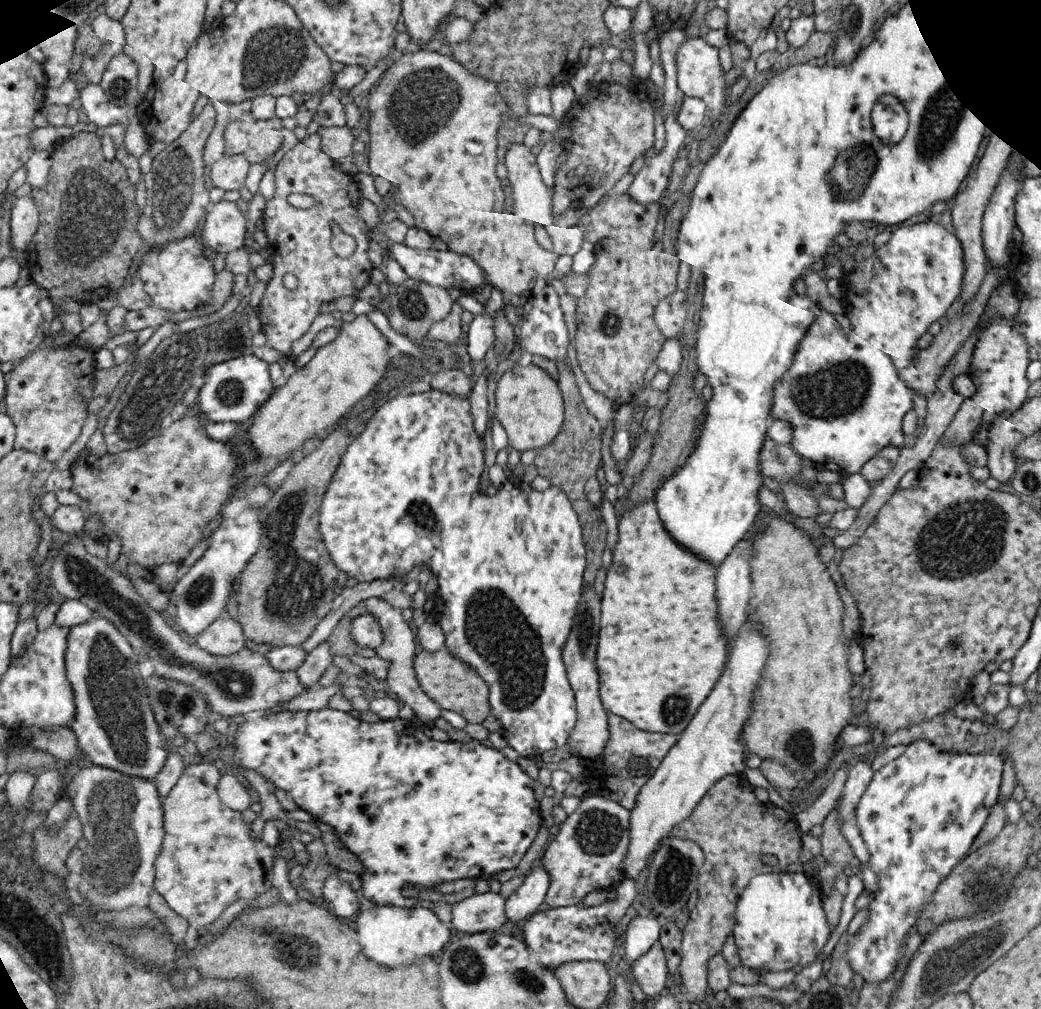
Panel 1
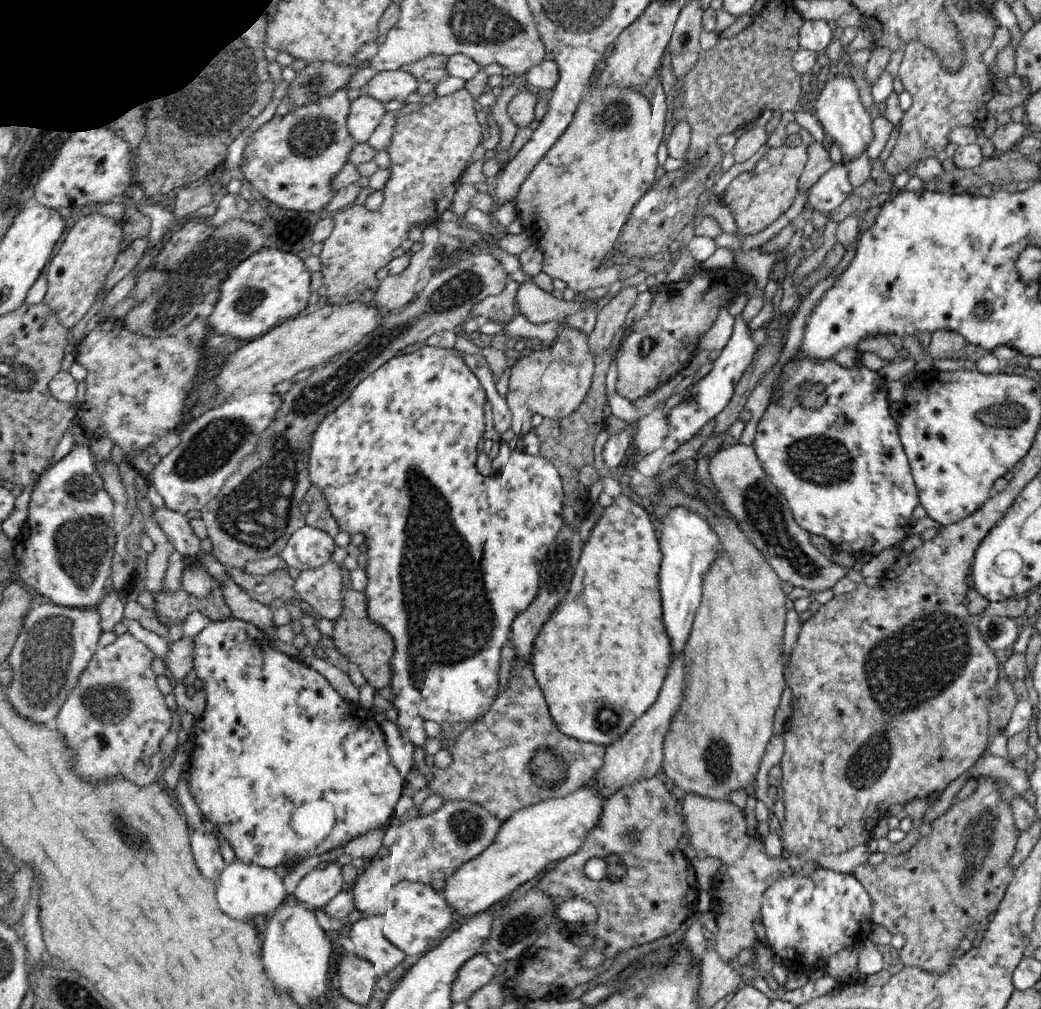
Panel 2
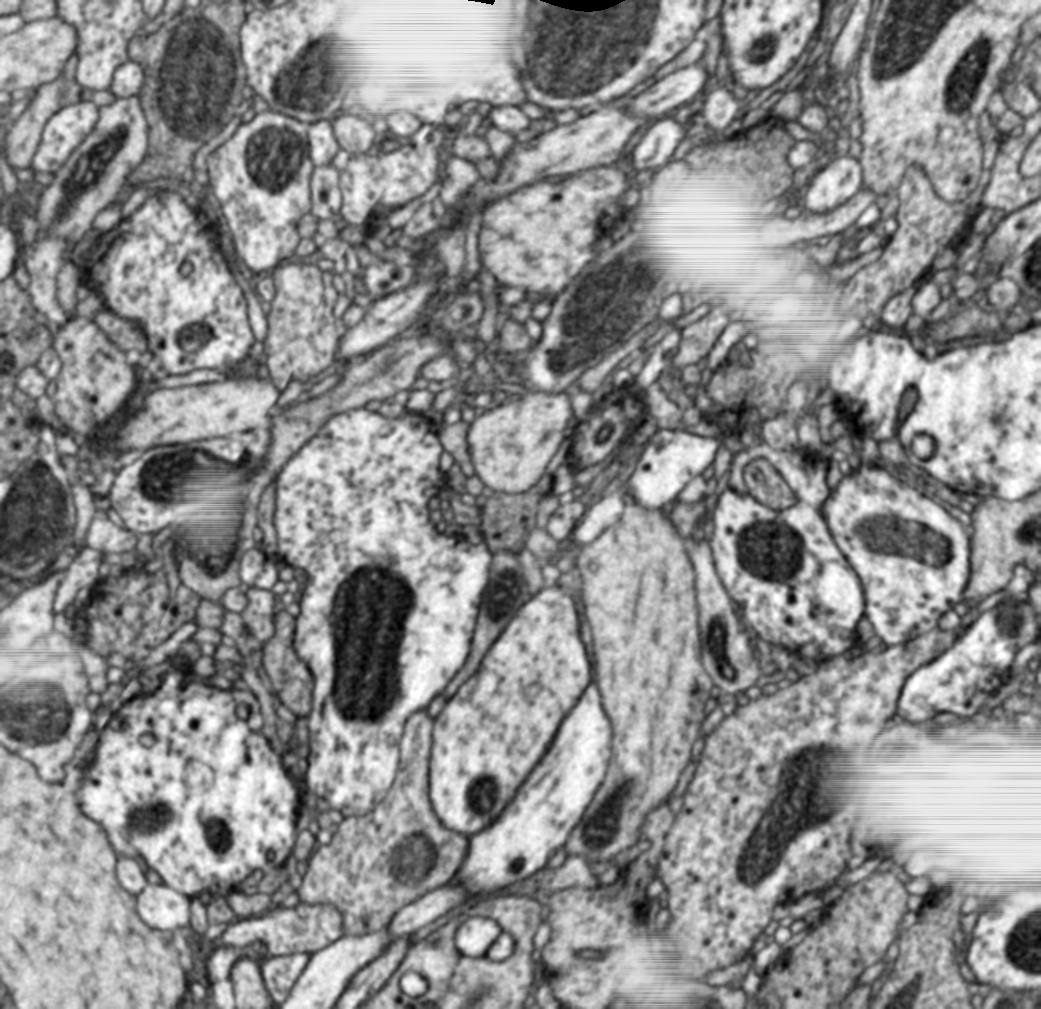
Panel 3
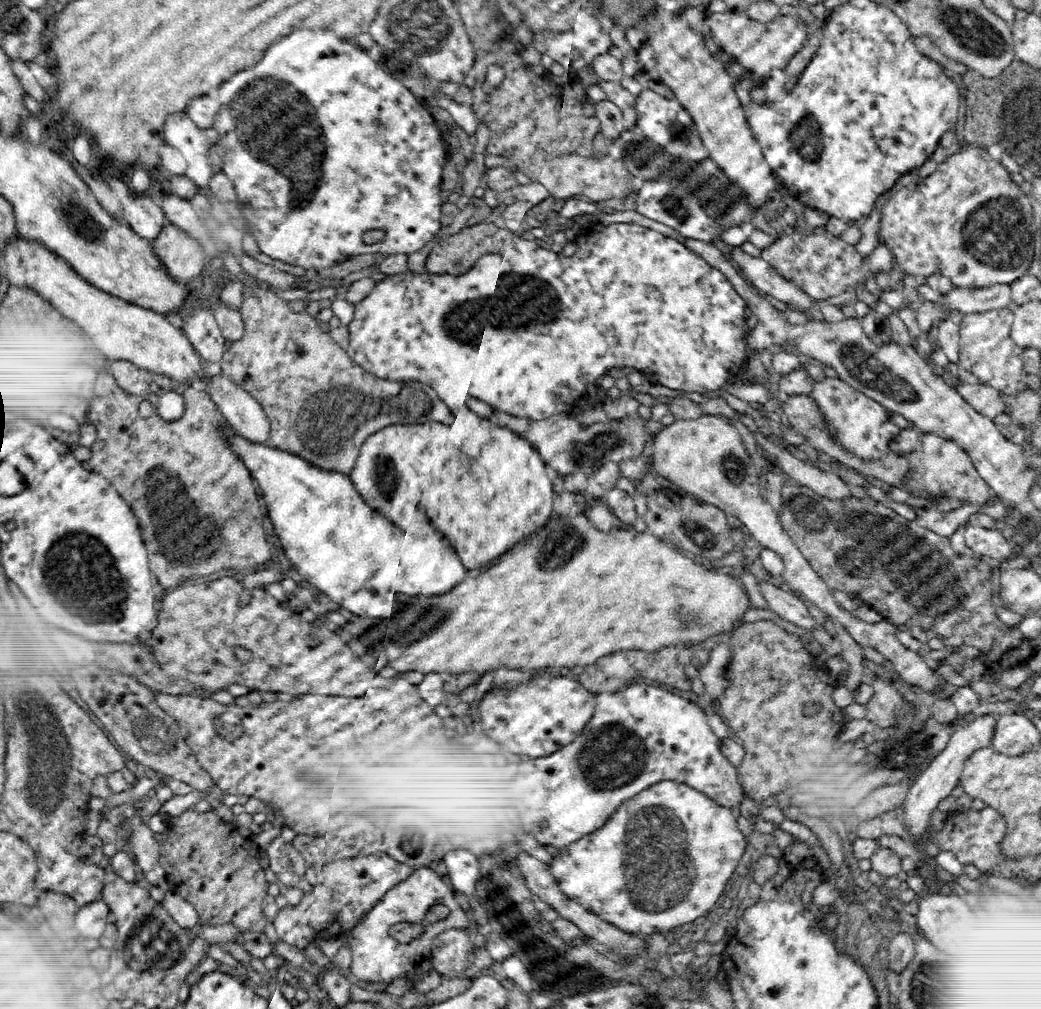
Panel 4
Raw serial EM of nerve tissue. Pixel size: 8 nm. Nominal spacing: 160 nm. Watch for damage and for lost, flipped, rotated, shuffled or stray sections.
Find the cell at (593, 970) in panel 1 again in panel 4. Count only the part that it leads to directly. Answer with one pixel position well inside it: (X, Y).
(183, 257)

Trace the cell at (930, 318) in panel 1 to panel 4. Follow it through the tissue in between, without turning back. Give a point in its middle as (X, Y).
(666, 854)

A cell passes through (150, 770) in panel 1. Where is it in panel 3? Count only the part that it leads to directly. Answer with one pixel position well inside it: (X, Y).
(30, 518)

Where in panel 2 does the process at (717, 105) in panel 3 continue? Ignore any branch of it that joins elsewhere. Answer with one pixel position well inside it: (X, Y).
(736, 0)

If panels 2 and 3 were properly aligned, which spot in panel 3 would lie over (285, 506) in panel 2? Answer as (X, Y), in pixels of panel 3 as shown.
(235, 531)

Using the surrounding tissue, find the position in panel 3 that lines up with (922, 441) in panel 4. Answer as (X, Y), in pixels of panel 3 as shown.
(496, 243)

